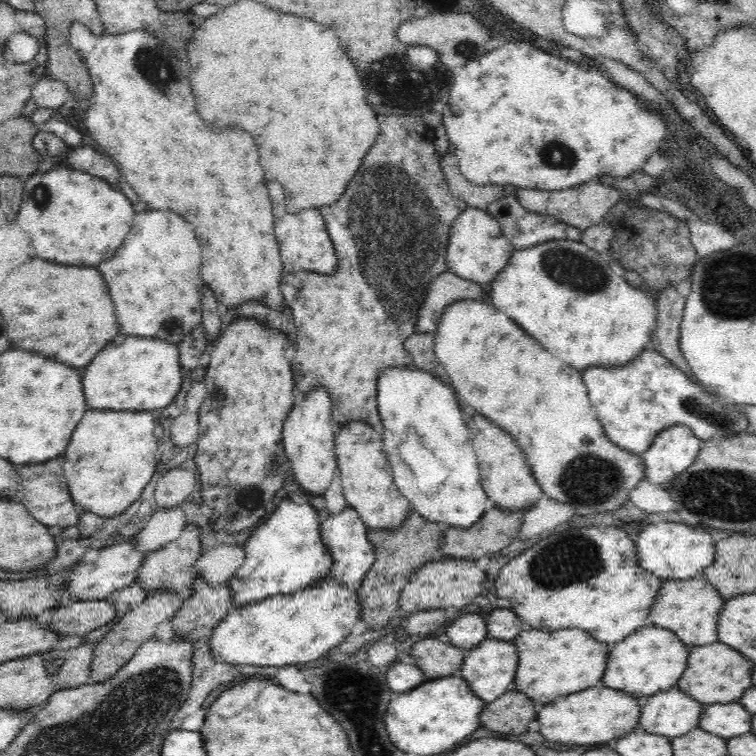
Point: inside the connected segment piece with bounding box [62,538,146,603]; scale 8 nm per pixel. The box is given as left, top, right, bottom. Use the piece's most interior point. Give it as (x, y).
(117, 565)

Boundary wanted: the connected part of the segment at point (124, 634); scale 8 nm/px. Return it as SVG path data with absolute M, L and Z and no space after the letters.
M156 589L146 600L131 606L121 620L96 644L90 666L91 682L101 683L116 674L136 654L141 644L154 637L158 626L162 622L171 620L176 612L180 610L183 601L182 597L168 593L166 589Z

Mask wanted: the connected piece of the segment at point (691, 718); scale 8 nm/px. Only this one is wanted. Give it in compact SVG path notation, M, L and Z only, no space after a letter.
M676 686L642 699L639 723L646 733L672 740L698 727L703 710L702 704Z

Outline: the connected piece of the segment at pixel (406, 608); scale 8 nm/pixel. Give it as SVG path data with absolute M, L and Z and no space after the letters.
M443 556L440 560L424 563L414 571L410 582L402 590L399 613L401 616L408 616L410 613L426 609L446 609L451 606L462 608L472 602L480 602L480 588L486 580L486 572L472 559Z

